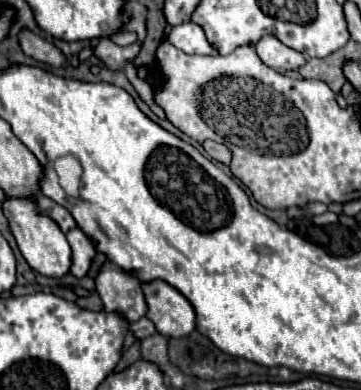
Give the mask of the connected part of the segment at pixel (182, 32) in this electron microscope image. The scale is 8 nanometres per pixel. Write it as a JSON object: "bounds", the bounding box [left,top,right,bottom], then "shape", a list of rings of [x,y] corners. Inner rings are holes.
{"bounds":[169,22,213,54],"shape":[[[183,22],[179,26],[173,26],[169,40],[175,48],[183,50],[185,54],[213,54],[213,48],[207,42],[203,28],[195,22]]]}

